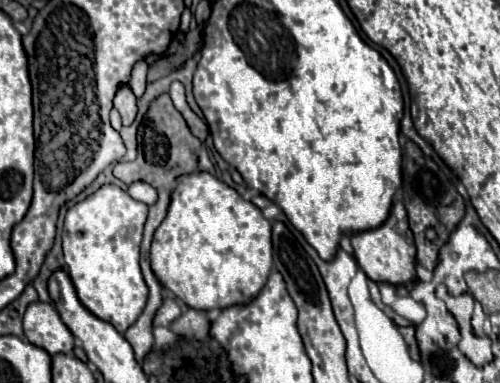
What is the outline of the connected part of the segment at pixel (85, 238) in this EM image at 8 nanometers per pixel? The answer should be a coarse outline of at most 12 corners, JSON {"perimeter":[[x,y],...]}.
{"perimeter":[[114,184],[68,208],[78,298],[120,334],[148,298],[146,204]]}

